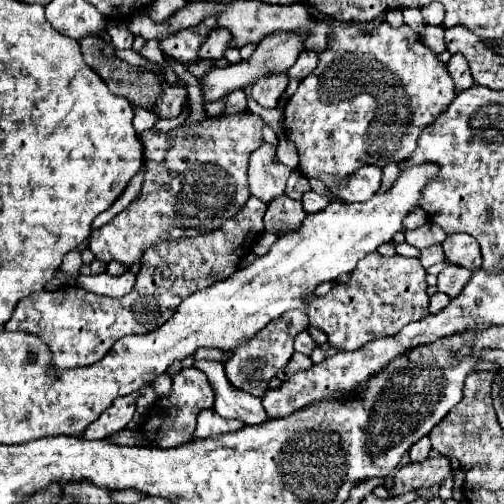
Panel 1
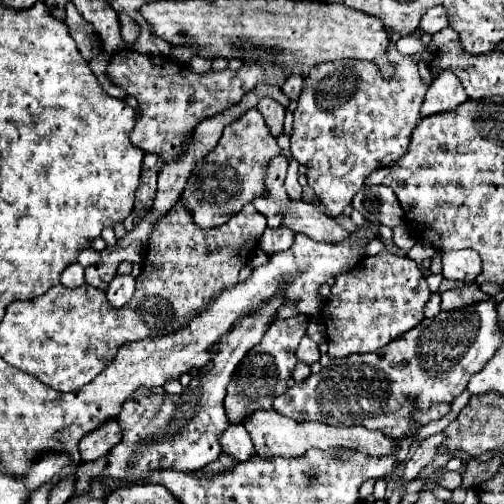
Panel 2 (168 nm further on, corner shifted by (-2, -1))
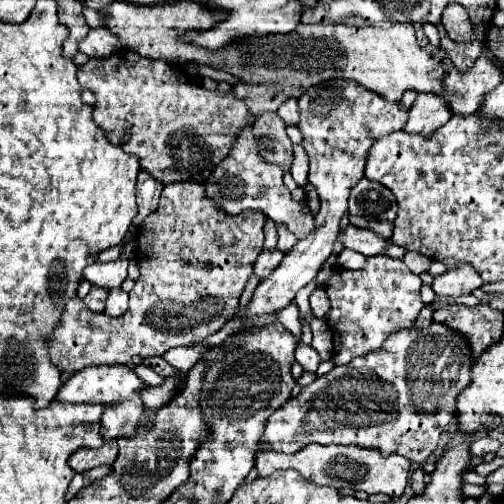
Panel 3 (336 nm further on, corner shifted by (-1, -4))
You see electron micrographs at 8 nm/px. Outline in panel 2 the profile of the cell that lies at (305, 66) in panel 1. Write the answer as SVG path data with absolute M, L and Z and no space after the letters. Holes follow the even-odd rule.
M293 75L281 85L281 91L289 97L289 101L297 101L299 95L301 95L301 87L303 87L303 77Z

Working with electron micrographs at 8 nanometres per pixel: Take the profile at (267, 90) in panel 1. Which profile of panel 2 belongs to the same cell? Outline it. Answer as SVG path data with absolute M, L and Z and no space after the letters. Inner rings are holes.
M261 99L257 109L261 111L261 115L265 117L265 123L269 127L269 131L273 133L273 137L279 137L283 133L283 121L285 121L285 107L281 103L277 103L275 99Z

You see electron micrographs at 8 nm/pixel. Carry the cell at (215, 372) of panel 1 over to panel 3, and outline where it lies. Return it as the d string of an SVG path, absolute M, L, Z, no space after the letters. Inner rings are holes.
M308 444L300 450L300 454L282 454L282 452L272 452L272 450L260 450L258 452L258 476L268 476L274 470L280 468L294 468L298 470L304 478L324 484L324 486L334 486L336 490L364 490L368 494L388 494L388 496L400 496L406 488L408 474L410 474L410 460L406 460L400 454L390 454L382 456L380 450L376 448L358 448L358 446L322 446L322 444Z

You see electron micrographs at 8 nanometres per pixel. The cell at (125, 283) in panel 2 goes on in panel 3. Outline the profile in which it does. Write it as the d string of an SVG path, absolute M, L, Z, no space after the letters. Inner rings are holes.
M122 288L110 290L104 312L110 316L122 316L126 310L128 310L128 294Z

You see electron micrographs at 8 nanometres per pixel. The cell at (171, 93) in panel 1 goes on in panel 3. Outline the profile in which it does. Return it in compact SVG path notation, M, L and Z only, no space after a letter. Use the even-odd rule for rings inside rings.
M118 50L108 58L92 58L88 64L78 68L78 82L96 94L94 120L108 134L108 138L118 144L124 130L130 130L130 140L124 150L140 158L142 170L150 172L158 182L198 182L208 178L208 172L230 152L232 140L240 134L244 124L250 120L244 98L238 98L234 90L218 92L206 90L200 84L186 82L182 72L170 72L170 64L164 60L144 58L132 50Z

